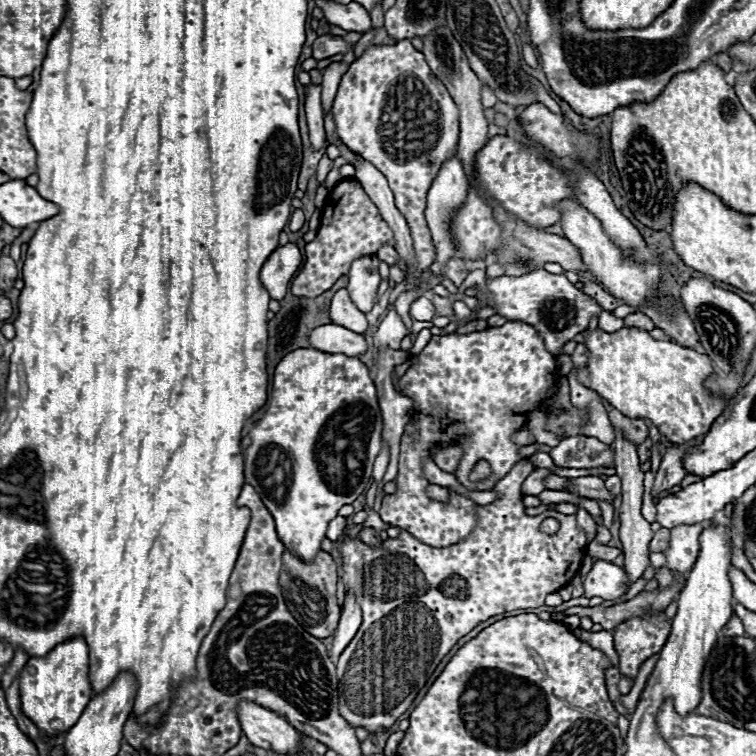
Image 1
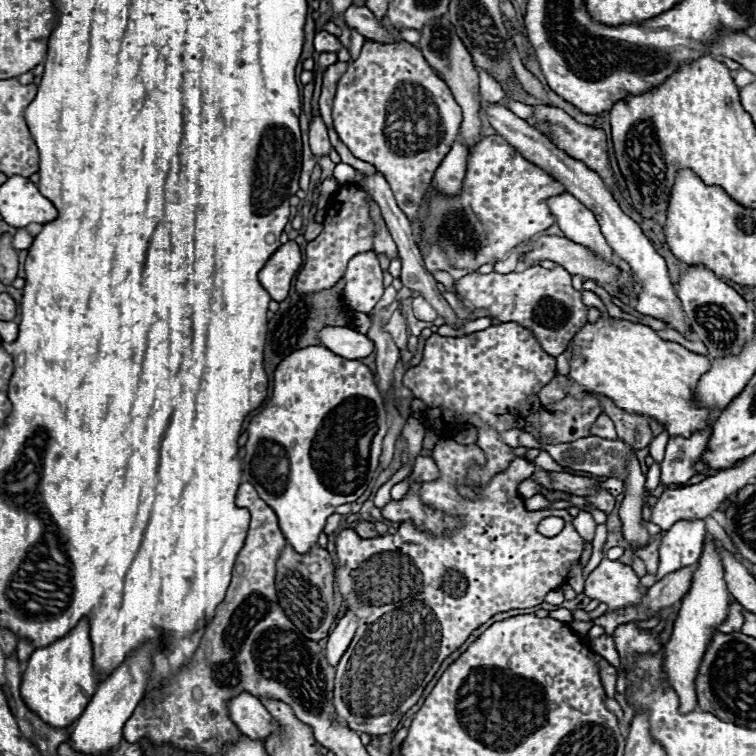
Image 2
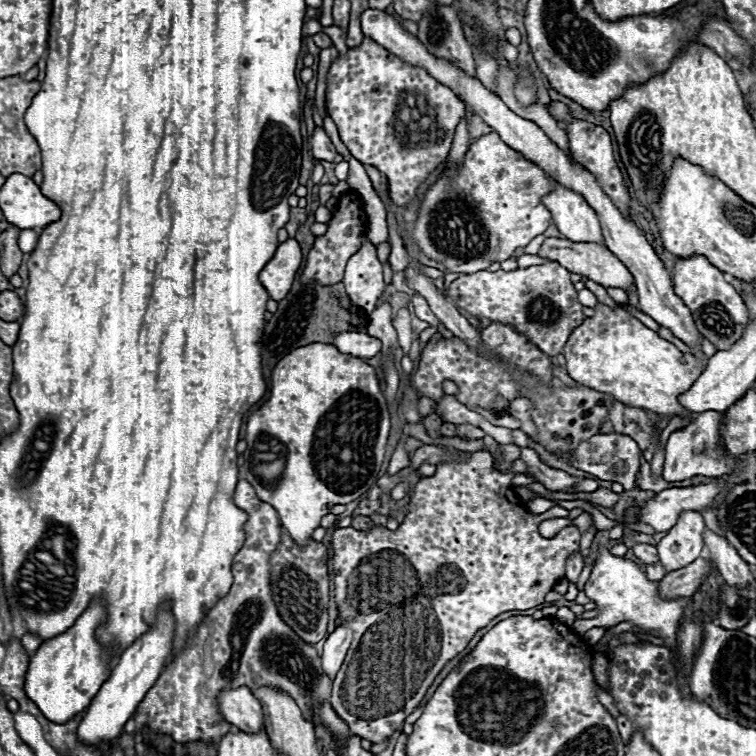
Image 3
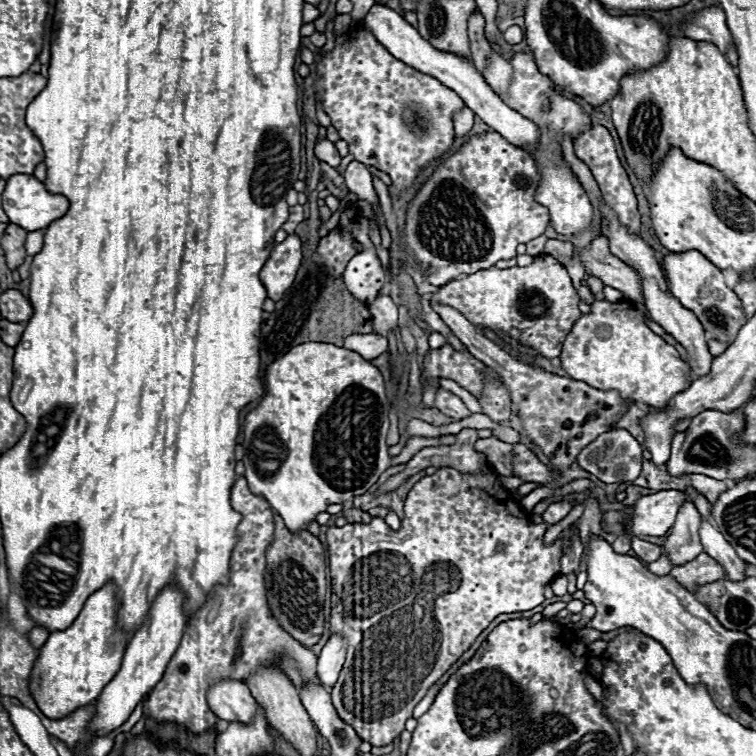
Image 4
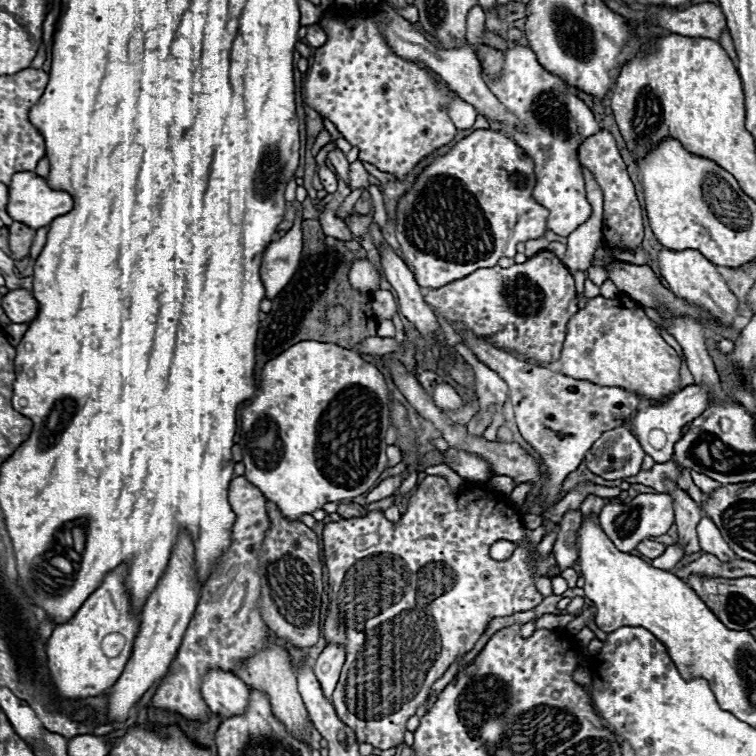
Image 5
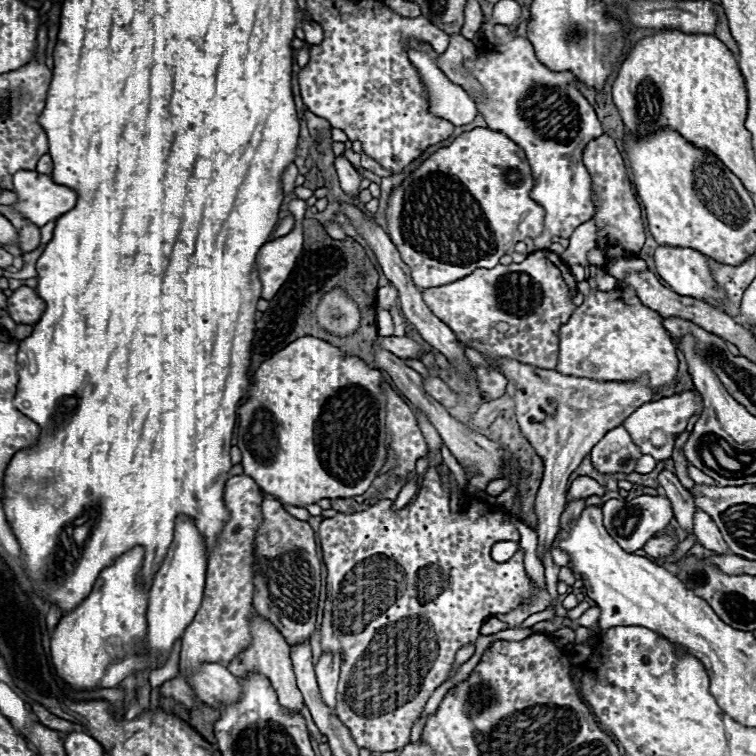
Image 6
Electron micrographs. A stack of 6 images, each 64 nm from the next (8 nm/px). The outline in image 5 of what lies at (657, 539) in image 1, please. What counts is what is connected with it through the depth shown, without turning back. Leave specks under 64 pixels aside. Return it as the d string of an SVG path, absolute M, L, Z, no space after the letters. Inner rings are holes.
M644 540L644 542L640 542L640 546L638 546L636 550L640 550L644 558L650 558L650 560L654 560L654 558L658 558L660 554L664 554L666 546L664 546L662 542L654 542L654 540Z

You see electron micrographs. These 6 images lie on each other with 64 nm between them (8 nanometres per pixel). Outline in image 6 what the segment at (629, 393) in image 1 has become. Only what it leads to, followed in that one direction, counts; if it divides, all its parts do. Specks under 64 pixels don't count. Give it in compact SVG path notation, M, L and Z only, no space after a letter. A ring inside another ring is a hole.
M640 258L614 262L612 272L618 278L618 286L610 292L594 292L586 280L578 282L578 292L584 294L584 302L572 312L570 320L560 326L558 372L600 380L628 380L640 378L640 374L650 374L650 384L656 388L662 388L676 378L676 344L664 330L662 316L644 306L636 292L624 282L630 272L644 270L648 270L648 266Z

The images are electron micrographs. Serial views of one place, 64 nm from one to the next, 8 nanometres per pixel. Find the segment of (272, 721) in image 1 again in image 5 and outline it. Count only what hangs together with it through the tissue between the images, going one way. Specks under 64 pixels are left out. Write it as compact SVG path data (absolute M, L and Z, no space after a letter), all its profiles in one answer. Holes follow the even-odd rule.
M212 668L202 678L202 698L214 714L242 714L248 704L248 686L232 672Z

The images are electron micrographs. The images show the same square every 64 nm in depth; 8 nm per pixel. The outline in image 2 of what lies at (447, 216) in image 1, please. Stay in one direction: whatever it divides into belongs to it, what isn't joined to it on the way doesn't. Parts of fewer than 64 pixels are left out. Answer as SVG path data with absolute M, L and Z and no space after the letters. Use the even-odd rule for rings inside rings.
M456 138L452 144L452 150L446 154L442 164L438 166L432 186L436 192L442 194L460 194L460 186L466 174L466 158L468 158L468 146Z

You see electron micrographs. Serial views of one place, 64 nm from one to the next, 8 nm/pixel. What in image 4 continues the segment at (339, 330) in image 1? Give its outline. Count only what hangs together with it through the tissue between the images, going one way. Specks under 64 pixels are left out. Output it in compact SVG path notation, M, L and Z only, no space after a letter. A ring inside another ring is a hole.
M354 334L344 340L344 348L358 352L366 360L372 360L388 350L388 340L378 334Z

